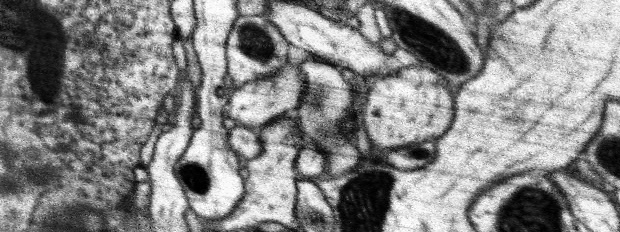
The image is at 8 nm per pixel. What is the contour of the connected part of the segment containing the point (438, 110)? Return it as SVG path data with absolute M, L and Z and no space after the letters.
M424 65L400 66L392 74L373 78L357 121L364 123L372 145L386 152L440 137L454 119L454 105L454 89L436 71Z

